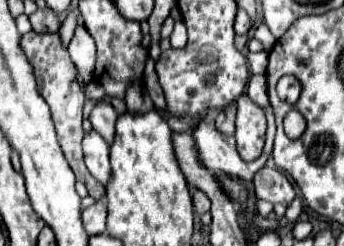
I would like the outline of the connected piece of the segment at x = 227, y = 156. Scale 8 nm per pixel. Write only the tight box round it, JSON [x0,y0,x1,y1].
[191,106,276,180]

